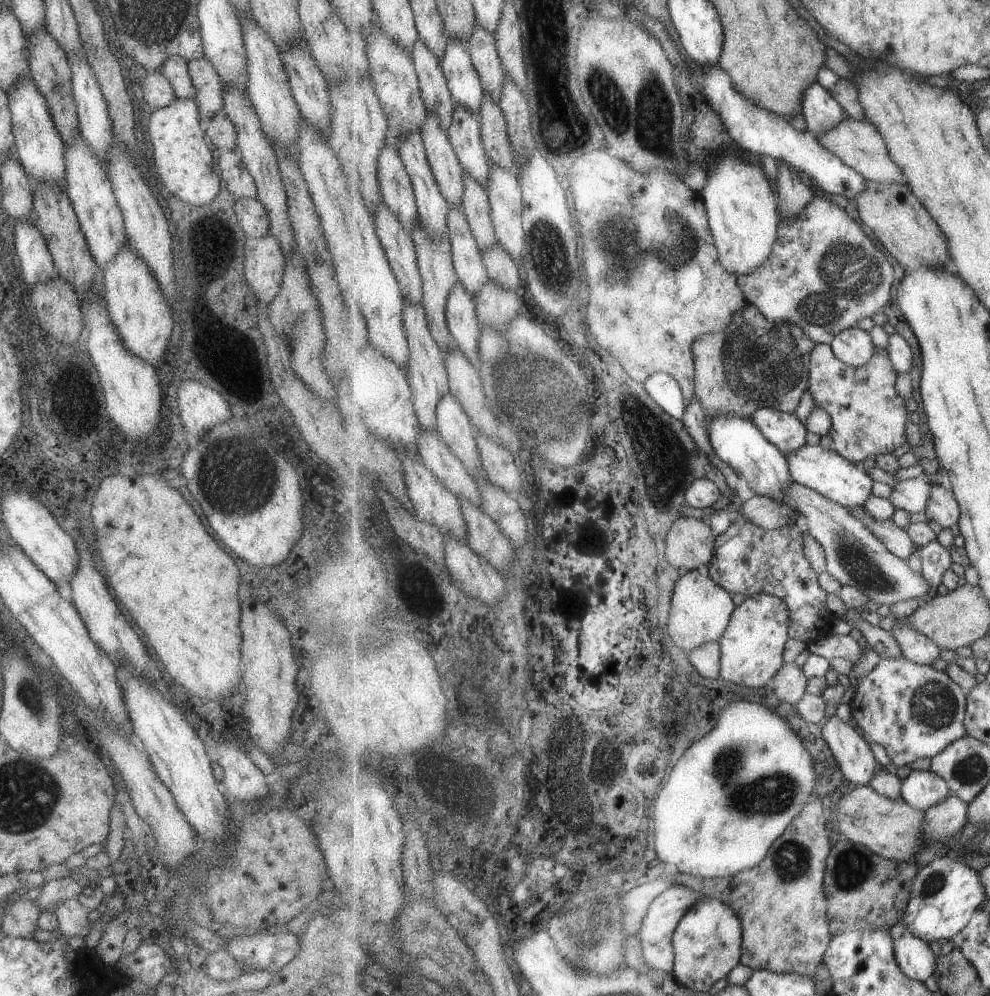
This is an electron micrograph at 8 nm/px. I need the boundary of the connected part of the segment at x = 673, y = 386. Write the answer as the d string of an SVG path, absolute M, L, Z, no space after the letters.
M653 372L644 382L647 392L671 416L682 419L687 402L681 384L667 372Z

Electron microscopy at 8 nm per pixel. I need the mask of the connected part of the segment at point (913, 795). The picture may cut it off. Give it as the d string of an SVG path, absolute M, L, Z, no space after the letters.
M931 769L913 770L902 783L902 798L925 811L941 804L951 795L947 780Z

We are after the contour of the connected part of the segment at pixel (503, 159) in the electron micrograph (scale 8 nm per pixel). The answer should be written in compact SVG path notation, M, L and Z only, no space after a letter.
M484 94L480 115L482 138L488 157L497 166L513 170L514 148L508 133L507 119L501 105L493 100L491 94Z

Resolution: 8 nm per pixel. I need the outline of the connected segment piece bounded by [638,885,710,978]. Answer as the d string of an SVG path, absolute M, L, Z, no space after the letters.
M674 885L666 892L663 892L648 908L644 922L641 923L641 932L639 937L643 942L645 959L651 967L660 969L668 977L672 978L674 973L674 963L676 962L676 953L674 948L674 933L679 927L681 920L698 904L710 896L703 892L695 892L691 888L682 885Z

